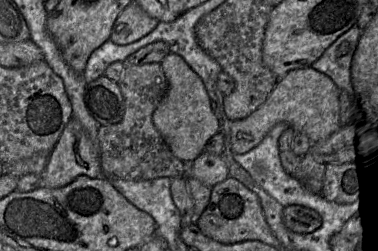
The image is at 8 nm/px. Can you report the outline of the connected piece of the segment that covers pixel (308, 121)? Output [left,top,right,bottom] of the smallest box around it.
[230,67,343,154]

